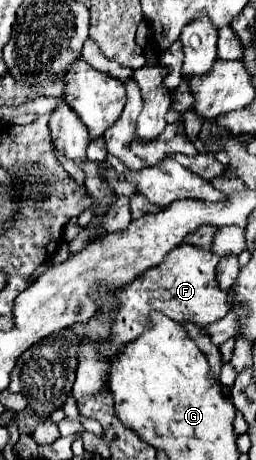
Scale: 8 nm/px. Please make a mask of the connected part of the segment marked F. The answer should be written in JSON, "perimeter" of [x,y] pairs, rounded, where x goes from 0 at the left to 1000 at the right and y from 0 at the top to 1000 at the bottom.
{"perimeter":[[[715,528],[715,533],[684,537],[621,580],[566,589],[527,611],[457,628],[457,650],[473,659],[457,689],[434,689],[434,693],[371,689],[363,698],[348,693],[340,707],[301,702],[293,724],[309,733],[348,728],[363,737],[402,741],[410,767],[426,776],[441,776],[441,772],[457,772],[457,759],[473,759],[504,737],[527,737],[527,728],[543,733],[551,720],[574,715],[590,672],[613,672],[699,702],[754,698],[793,711],[824,707],[832,698],[855,698],[863,689],[879,689],[895,676],[887,637],[871,637],[840,611],[848,572],[855,572],[855,559],[832,546],[770,541],[762,533]]]}

